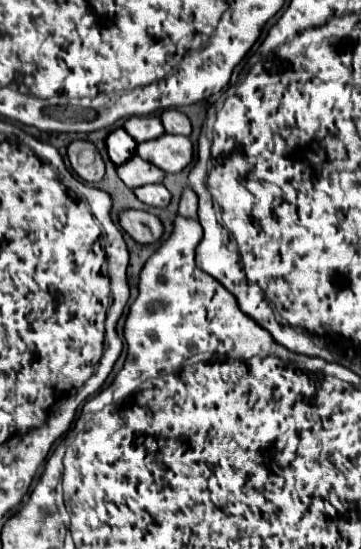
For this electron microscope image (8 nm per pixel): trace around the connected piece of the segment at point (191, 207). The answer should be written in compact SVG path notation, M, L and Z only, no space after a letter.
M188 187L188 189L184 189L184 193L182 193L178 213L180 213L182 217L188 217L188 219L198 219L196 209L198 209L198 197L196 197L196 193Z

